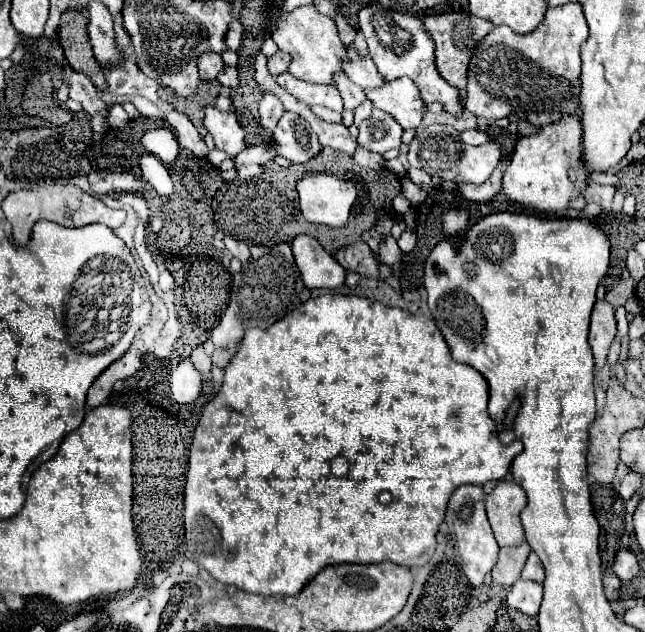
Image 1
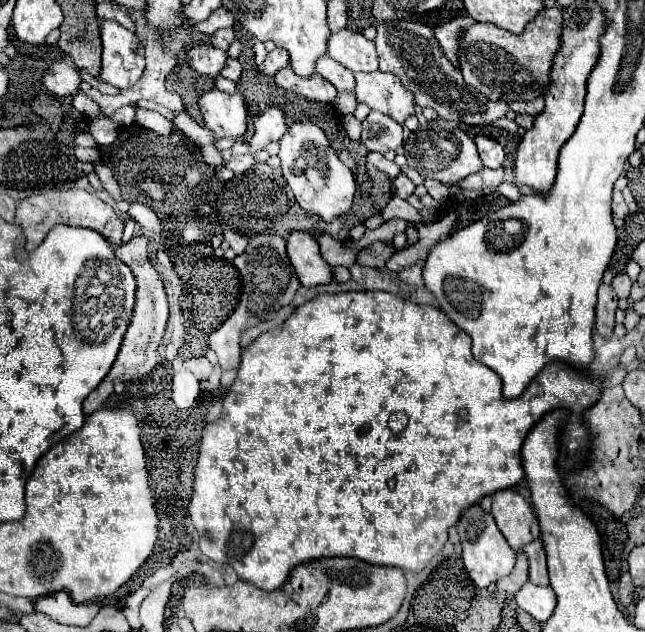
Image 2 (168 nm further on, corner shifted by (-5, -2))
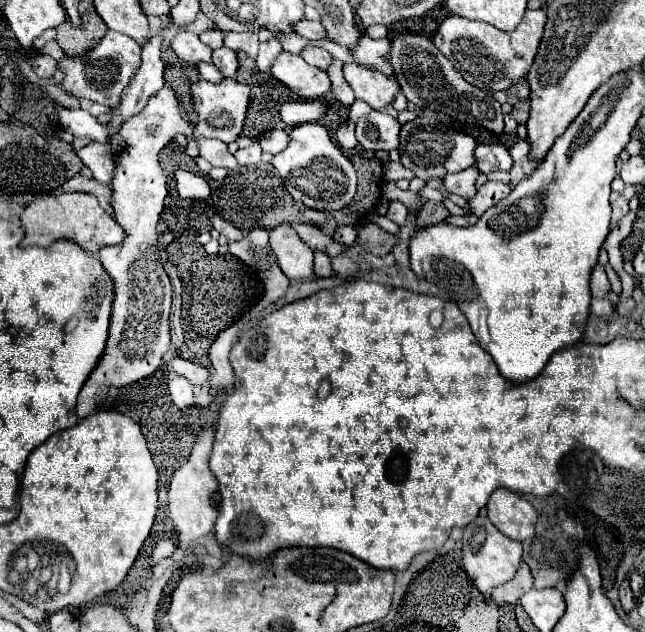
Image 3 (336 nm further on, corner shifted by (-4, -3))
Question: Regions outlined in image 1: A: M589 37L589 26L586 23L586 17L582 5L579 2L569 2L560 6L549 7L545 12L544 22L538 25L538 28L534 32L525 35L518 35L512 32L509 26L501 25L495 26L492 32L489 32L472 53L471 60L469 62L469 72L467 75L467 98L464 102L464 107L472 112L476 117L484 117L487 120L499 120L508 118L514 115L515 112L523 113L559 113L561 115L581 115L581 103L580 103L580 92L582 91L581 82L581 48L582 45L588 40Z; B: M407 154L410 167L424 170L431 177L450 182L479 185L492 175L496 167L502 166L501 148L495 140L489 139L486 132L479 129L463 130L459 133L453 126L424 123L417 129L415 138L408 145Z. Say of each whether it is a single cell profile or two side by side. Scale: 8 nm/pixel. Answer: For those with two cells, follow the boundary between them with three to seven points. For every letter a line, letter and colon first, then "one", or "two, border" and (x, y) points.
A: one
B: two, border (461, 133), (460, 137), (469, 145), (477, 145), (489, 140)

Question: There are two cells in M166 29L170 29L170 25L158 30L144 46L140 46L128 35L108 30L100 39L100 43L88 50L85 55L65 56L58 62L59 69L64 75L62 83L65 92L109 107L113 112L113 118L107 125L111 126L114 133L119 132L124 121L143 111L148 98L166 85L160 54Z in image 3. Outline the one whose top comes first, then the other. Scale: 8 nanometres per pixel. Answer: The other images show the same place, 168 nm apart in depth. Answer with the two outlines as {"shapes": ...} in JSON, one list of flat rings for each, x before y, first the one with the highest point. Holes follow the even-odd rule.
{"shapes":[[[170,25,162,27,141,46,141,65,121,93,120,105,110,110,113,112,113,118,107,125,111,126,114,133,119,132,124,121,143,111,148,98,166,85,160,54,166,29,170,29]],[[108,30,106,35,100,39,98,45,88,50,88,53,81,56,65,56,61,62,58,62,59,69,64,75,63,86,65,92,74,96,83,97,95,101,102,106,107,106,110,109,120,105,121,93,126,89,131,77,136,74,136,71,141,65,141,46,139,43,123,35,122,33,112,32]]]}

